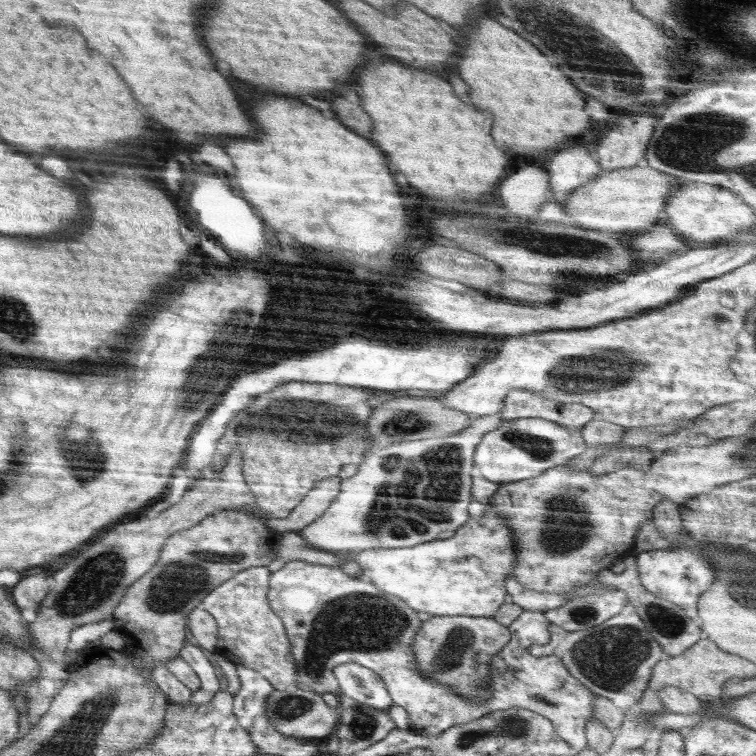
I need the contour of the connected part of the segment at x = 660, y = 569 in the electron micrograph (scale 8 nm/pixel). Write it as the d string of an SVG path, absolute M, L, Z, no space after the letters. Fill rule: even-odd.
M658 549L656 552L641 552L635 559L640 582L652 594L681 606L692 620L698 620L696 604L700 595L716 580L716 572L708 559L704 558L704 552L692 549L672 549L672 552L668 552L668 549Z

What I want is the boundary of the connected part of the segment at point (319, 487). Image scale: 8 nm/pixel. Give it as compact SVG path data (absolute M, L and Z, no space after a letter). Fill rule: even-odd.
M338 475L320 480L320 484L314 485L292 514L282 519L267 518L267 527L276 534L284 535L287 532L298 532L301 528L312 524L328 510L330 503L338 496L340 483L341 478Z

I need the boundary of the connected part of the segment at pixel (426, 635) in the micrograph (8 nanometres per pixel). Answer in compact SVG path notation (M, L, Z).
M424 616L419 631L411 640L411 651L419 675L453 688L457 694L473 704L489 700L493 656L511 639L511 630L492 617Z

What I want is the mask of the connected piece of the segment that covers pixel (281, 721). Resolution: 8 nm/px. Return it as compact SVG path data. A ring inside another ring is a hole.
M299 686L288 687L283 691L274 689L267 696L264 706L263 709L270 726L284 736L325 740L332 732L335 732L339 723L338 709L328 707L320 694Z

